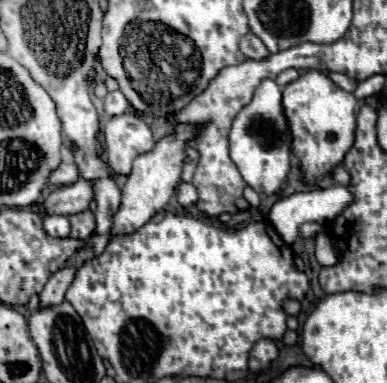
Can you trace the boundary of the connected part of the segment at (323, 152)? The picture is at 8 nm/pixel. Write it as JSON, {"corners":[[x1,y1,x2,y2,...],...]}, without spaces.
{"corners":[[308,70,298,80,294,80,286,90,282,90,282,108,290,124,292,144,290,150,298,158,300,170,306,184,316,184,320,178,332,174,354,144,356,98,350,92,338,88,324,72]]}

